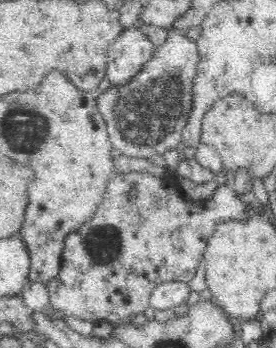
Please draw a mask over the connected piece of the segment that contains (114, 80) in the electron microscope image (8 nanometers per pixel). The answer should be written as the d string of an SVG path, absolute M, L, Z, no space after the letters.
M137 26L126 28L106 50L104 77L109 81L109 90L119 91L131 84L151 59L154 48Z

